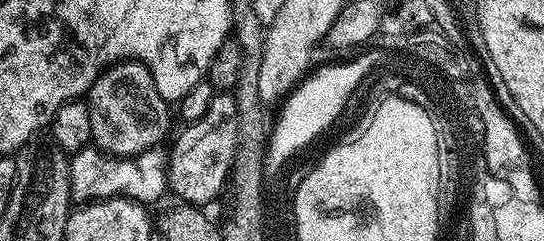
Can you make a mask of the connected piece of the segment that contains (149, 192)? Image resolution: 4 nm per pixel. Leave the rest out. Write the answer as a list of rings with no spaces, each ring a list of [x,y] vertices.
[[[88,147],[74,154],[71,163],[71,196],[76,202],[103,201],[107,197],[128,196],[133,201],[152,203],[159,201],[169,189],[167,170],[169,153],[156,147],[140,153],[138,157],[113,157],[101,149]]]

